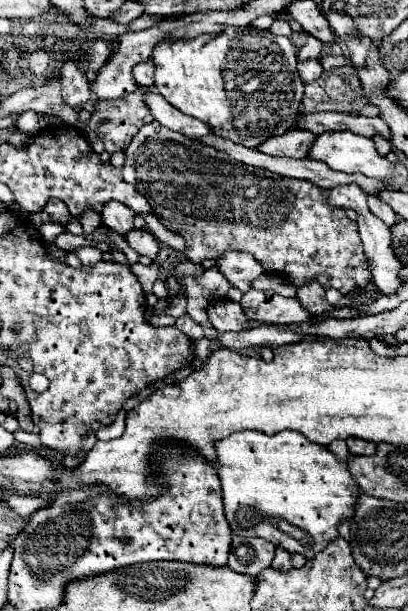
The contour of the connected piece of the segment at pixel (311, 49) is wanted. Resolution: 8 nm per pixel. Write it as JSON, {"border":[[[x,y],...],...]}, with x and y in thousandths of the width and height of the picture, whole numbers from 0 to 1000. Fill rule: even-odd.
{"border":[[[755,59],[750,72],[730,82],[725,95],[730,95],[730,101],[765,98],[765,95],[779,95],[784,92],[784,82],[789,82],[789,69],[779,62],[770,62],[770,59]]]}

